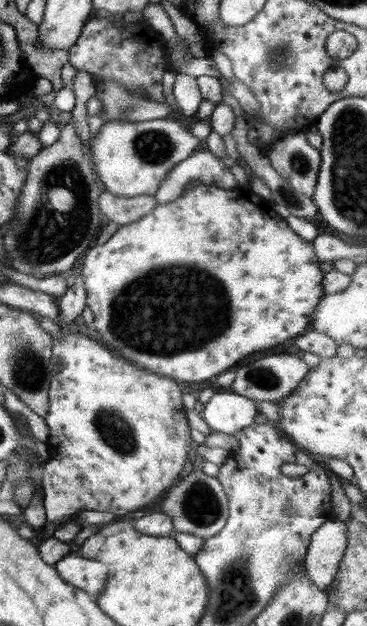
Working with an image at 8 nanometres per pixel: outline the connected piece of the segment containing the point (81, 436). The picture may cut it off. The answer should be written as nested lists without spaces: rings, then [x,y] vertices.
[[[67,330],[60,340],[53,342],[52,353],[55,360],[60,361],[60,368],[55,370],[53,380],[49,388],[49,414],[44,418],[49,428],[49,435],[45,443],[48,448],[49,457],[44,462],[41,470],[41,484],[43,487],[44,508],[48,522],[62,525],[67,523],[72,517],[84,510],[112,512],[115,515],[124,515],[127,512],[139,510],[142,506],[150,504],[161,494],[175,484],[174,480],[182,472],[186,459],[188,459],[188,443],[192,443],[190,436],[190,426],[188,425],[187,412],[182,404],[182,392],[178,384],[170,377],[160,376],[148,370],[142,370],[140,366],[130,364],[127,358],[122,358],[107,346],[95,340],[90,340],[88,336],[82,334],[72,334]]]

